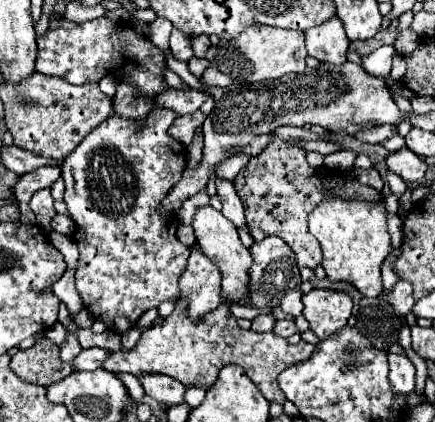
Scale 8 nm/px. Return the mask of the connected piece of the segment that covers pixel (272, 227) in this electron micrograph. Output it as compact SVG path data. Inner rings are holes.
M295 139L271 141L261 155L251 157L249 165L235 177L235 189L241 197L241 203L245 207L247 227L255 241L265 239L267 235L283 237L283 241L289 243L289 247L297 255L299 267L311 267L315 269L321 263L321 247L319 241L309 235L307 231L307 215L325 199L331 195L349 197L349 199L377 199L381 193L359 185L357 181L347 179L345 183L339 183L335 189L327 191L323 187L323 173L319 169L313 169L305 161L305 149L297 145Z

